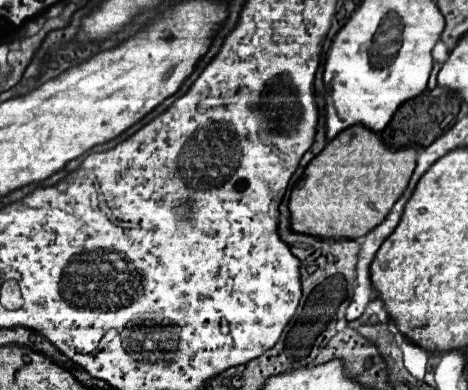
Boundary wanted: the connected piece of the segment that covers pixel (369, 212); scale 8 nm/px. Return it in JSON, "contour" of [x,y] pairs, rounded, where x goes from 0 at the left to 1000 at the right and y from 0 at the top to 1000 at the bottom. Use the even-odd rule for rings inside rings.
{"contour":[[[771,318],[737,328],[677,395],[647,441],[647,456],[622,487],[618,538],[622,538],[622,585],[643,600],[677,600],[682,610],[771,610],[793,595],[797,579],[810,579],[840,523],[865,492],[878,446],[887,436],[891,379],[835,385],[818,369],[814,349]]]}

